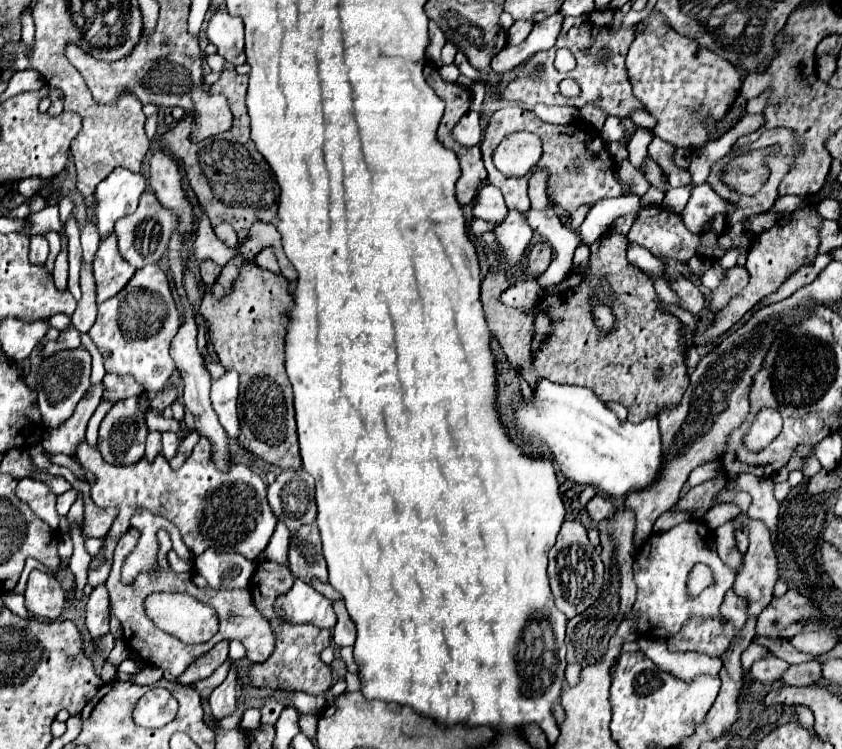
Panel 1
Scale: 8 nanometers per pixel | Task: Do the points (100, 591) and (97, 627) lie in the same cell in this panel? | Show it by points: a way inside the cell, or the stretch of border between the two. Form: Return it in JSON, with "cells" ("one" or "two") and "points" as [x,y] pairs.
{"cells":"one","points":[[93,619]]}

